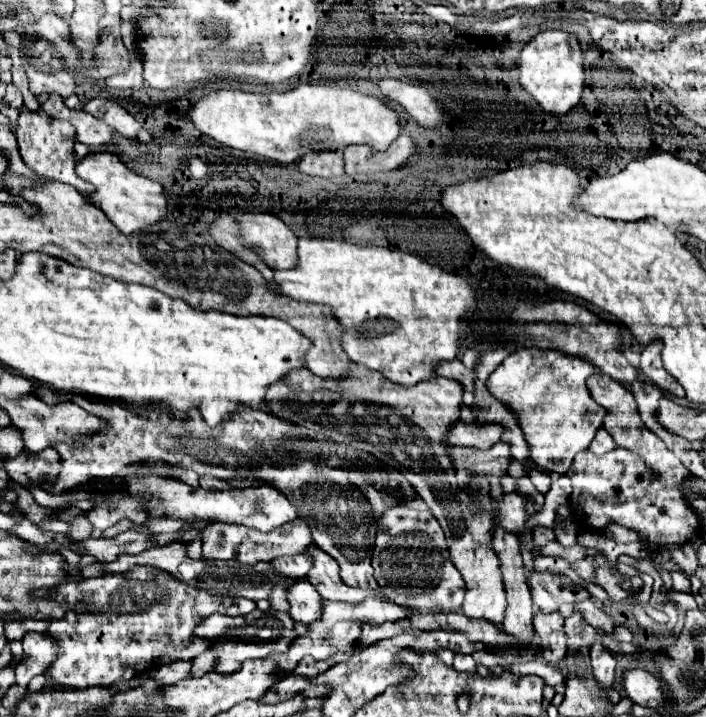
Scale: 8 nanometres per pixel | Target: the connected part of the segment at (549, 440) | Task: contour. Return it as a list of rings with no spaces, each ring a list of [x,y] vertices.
[[[520,347],[486,381],[488,391],[520,415],[520,427],[530,445],[530,461],[542,471],[566,473],[574,455],[588,449],[604,423],[606,411],[592,401],[582,367],[592,365],[578,357],[566,357],[558,349],[540,351],[536,347]]]

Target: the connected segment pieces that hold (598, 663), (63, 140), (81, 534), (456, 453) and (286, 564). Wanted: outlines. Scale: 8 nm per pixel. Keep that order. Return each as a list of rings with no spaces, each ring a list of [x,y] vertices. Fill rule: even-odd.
[[[594,643],[590,647],[590,657],[592,657],[592,669],[594,669],[596,681],[602,687],[610,687],[614,683],[616,657],[602,643]]]
[[[22,111],[18,117],[18,127],[16,127],[16,137],[18,137],[18,147],[20,147],[20,155],[24,159],[24,163],[40,177],[52,177],[58,179],[60,183],[68,183],[74,185],[86,199],[90,199],[94,187],[90,183],[86,183],[84,179],[80,179],[76,175],[76,153],[74,153],[74,137],[76,131],[70,123],[64,123],[60,119],[52,119],[46,113],[26,113]]]
[[[74,517],[74,521],[72,521],[72,531],[68,533],[74,541],[84,541],[86,537],[90,537],[90,533],[92,533],[92,525],[90,525],[90,521],[86,519],[86,517]]]
[[[496,443],[492,449],[482,451],[466,447],[454,447],[452,459],[456,469],[472,473],[502,473],[512,463],[510,447],[506,443]]]
[[[298,553],[298,555],[290,555],[290,557],[280,557],[274,559],[272,565],[286,577],[296,577],[302,579],[308,575],[308,571],[312,569],[312,557],[308,553]]]

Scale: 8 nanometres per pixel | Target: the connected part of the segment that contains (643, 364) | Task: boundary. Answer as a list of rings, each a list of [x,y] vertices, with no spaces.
[[[652,341],[644,347],[642,351],[642,359],[640,359],[640,371],[656,385],[660,387],[664,393],[670,393],[674,397],[684,397],[684,389],[680,387],[680,383],[668,375],[668,371],[662,365],[660,359],[660,351],[662,351],[662,343],[660,341]]]

